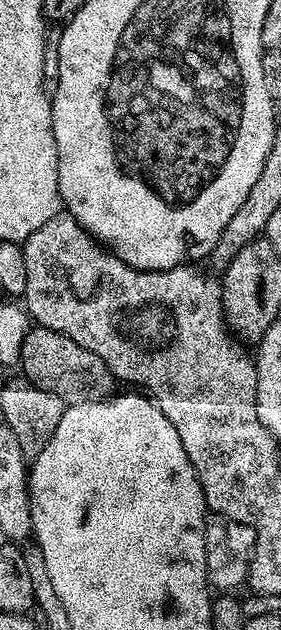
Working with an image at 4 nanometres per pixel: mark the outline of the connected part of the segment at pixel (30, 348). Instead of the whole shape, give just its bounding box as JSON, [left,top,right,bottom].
[18,325,117,405]

